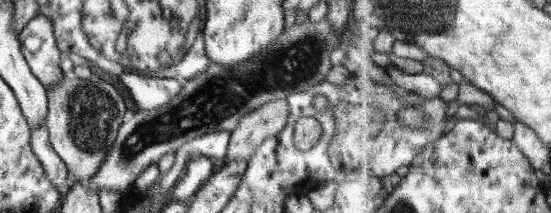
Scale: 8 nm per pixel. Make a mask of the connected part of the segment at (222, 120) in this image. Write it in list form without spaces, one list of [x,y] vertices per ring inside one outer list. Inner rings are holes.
[[[305,16],[290,28],[284,28],[266,52],[258,52],[247,63],[224,67],[210,62],[206,71],[186,81],[181,91],[168,102],[148,112],[138,112],[123,122],[112,148],[106,152],[104,164],[87,185],[96,192],[107,189],[124,193],[139,174],[150,164],[158,164],[164,154],[176,153],[190,140],[210,132],[232,132],[244,116],[267,102],[286,99],[290,93],[304,92],[326,81],[333,66],[330,53],[335,48],[342,48],[346,36],[346,28],[335,30],[327,17],[312,22]]]

